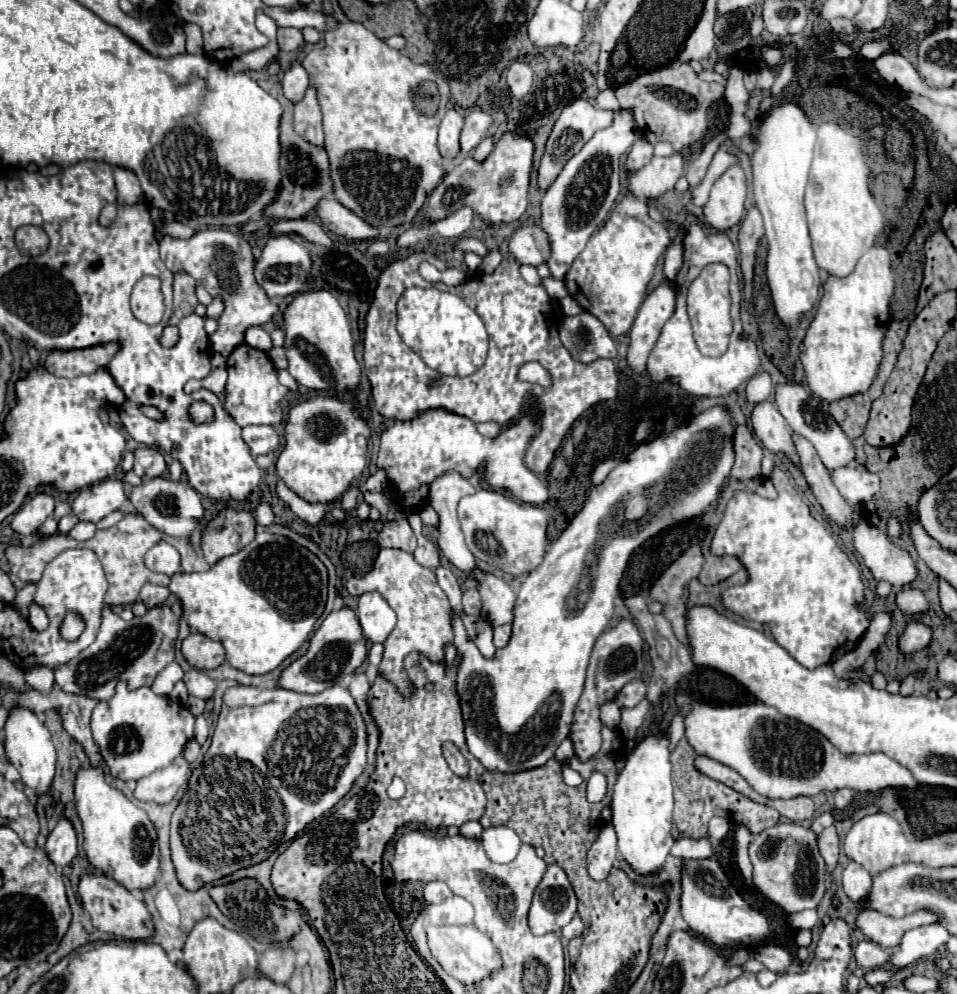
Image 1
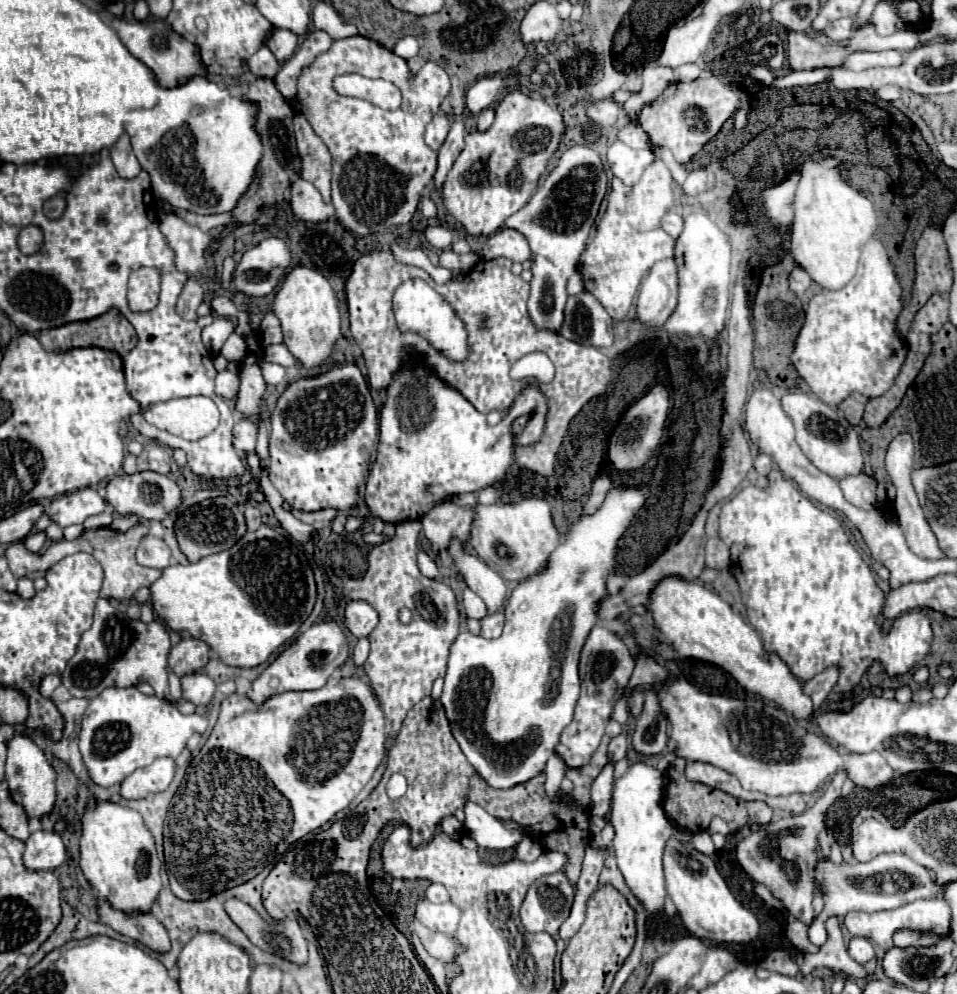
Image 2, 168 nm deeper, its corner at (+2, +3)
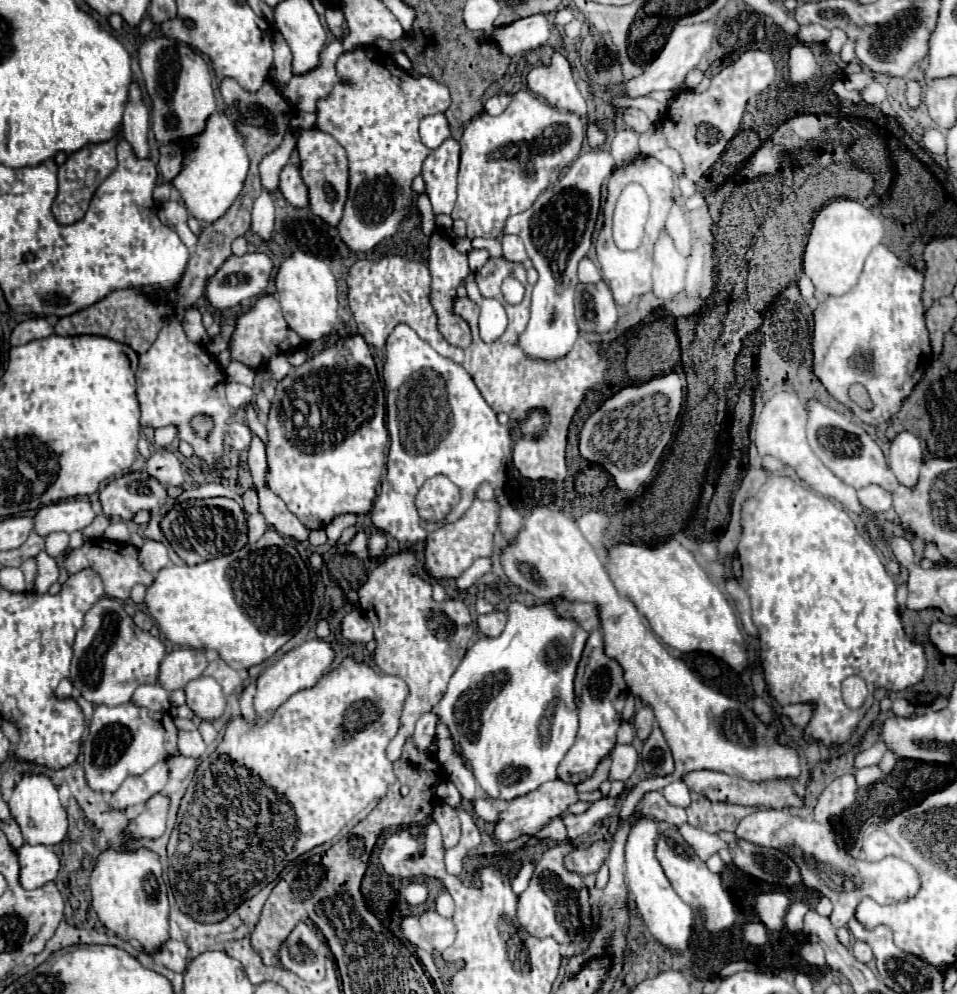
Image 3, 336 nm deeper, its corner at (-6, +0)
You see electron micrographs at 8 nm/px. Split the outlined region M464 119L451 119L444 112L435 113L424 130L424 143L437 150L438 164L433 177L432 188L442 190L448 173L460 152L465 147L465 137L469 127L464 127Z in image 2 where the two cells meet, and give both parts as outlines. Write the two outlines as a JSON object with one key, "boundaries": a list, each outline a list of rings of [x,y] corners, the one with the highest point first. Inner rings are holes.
{"boundaries":[[[[444,112],[435,113],[424,130],[424,143],[431,149],[438,150],[444,144],[451,126],[451,118]]],[[[462,118],[451,120],[446,140],[444,140],[444,144],[437,150],[438,164],[434,173],[432,188],[436,188],[437,190],[443,189],[448,173],[465,147],[465,137],[470,129],[469,127],[464,127],[462,121],[466,122]]]]}

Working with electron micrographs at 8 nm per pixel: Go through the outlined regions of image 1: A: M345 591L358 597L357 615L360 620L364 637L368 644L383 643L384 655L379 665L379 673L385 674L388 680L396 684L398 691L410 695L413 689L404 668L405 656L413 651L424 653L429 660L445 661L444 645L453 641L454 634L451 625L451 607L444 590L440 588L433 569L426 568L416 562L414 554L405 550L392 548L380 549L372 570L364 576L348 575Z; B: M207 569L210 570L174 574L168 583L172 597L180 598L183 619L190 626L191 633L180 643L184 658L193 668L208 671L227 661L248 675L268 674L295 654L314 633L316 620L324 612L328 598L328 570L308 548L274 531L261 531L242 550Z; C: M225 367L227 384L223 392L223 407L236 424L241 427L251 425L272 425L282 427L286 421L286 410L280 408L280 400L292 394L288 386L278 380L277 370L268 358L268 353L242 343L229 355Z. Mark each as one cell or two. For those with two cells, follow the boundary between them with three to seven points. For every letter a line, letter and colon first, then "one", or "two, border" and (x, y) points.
A: two, border (359, 597), (365, 591), (377, 591), (396, 615), (396, 624), (383, 642)
B: two, border (191, 632), (197, 631), (211, 639), (217, 640), (224, 648), (226, 660)
C: one

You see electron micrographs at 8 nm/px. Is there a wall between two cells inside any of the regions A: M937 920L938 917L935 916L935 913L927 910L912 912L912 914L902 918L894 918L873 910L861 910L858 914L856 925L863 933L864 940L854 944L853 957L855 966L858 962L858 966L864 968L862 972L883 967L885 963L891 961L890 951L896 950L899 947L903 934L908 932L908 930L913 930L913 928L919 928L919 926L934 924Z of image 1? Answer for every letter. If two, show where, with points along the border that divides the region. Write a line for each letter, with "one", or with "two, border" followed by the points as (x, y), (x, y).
A: two, border (864, 940), (872, 940), (885, 949), (890, 950)

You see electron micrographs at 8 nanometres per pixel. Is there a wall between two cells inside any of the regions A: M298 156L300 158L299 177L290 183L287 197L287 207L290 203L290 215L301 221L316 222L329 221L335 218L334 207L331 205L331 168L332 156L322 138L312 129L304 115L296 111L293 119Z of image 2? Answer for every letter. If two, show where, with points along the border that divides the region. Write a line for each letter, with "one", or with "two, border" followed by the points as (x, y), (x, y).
A: two, border (299, 176), (307, 180), (318, 191), (324, 201), (330, 203)

